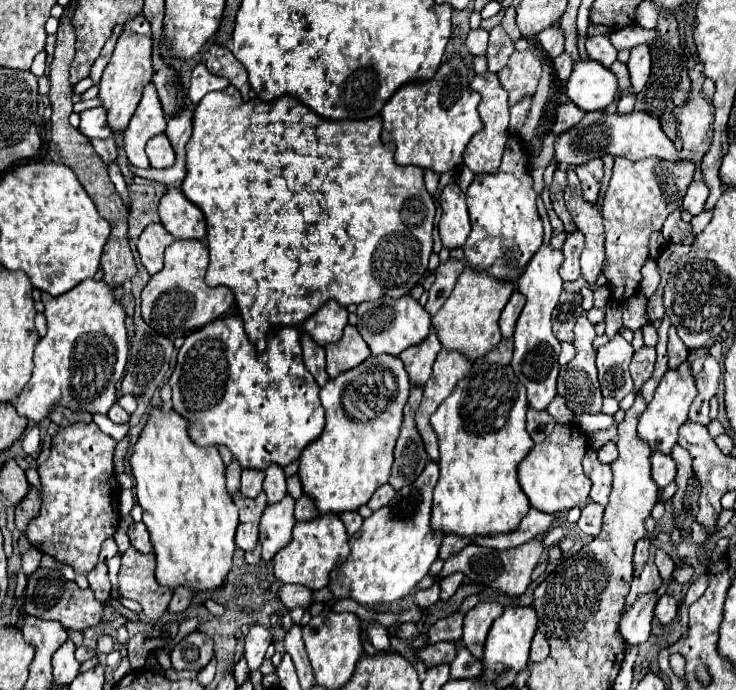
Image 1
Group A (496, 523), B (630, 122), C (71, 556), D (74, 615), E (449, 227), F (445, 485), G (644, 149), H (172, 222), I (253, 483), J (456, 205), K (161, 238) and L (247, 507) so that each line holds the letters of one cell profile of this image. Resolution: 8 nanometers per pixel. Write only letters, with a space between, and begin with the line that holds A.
A F
B G
C
D
E J
H
I
K
L

